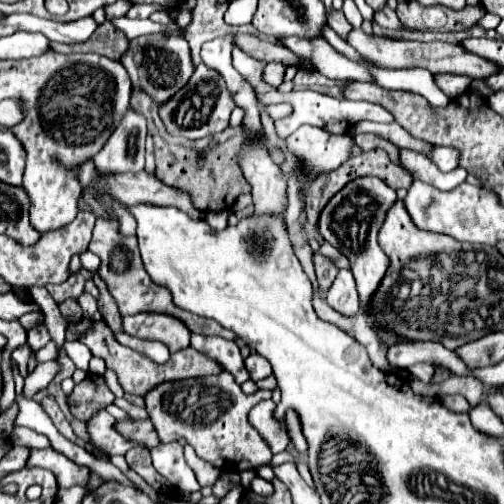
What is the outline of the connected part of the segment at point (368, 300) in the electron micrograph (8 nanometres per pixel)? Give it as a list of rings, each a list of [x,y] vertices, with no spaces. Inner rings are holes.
[[[359,177],[351,183],[347,183],[325,205],[325,209],[319,215],[317,229],[319,229],[321,237],[327,243],[331,243],[333,247],[337,247],[339,251],[343,251],[343,255],[351,263],[349,269],[355,277],[361,309],[365,313],[369,313],[371,303],[373,303],[373,295],[379,289],[379,283],[383,281],[383,275],[387,273],[387,267],[389,267],[389,259],[377,243],[377,233],[379,233],[379,227],[383,225],[387,209],[395,203],[395,199],[397,199],[395,191],[383,179],[379,179],[379,177]]]

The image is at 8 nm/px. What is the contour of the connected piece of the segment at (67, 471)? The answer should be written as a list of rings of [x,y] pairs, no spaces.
[[[47,447],[47,449],[33,449],[31,457],[27,461],[27,467],[43,467],[49,469],[59,483],[59,489],[69,489],[75,485],[87,487],[91,471],[89,467],[75,465],[71,459],[61,455],[59,451]]]

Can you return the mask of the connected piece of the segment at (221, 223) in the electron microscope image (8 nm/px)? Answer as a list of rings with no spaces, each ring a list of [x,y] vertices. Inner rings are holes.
[[[221,211],[221,213],[207,213],[207,223],[211,225],[215,231],[223,231],[227,227],[227,219],[229,219],[231,211]]]

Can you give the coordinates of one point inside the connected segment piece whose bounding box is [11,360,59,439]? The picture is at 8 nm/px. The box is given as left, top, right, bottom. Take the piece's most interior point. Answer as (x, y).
(30, 414)

